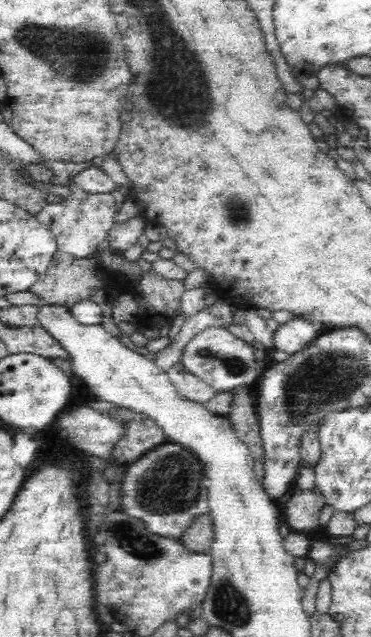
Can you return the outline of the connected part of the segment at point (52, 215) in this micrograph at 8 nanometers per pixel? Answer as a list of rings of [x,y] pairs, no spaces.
[[[73,186],[67,198],[63,197],[63,200],[59,202],[47,202],[36,217],[41,224],[51,230],[59,251],[81,258],[97,251],[97,246],[103,242],[109,229],[114,225],[117,212],[113,194],[89,194],[83,192],[79,187]]]

